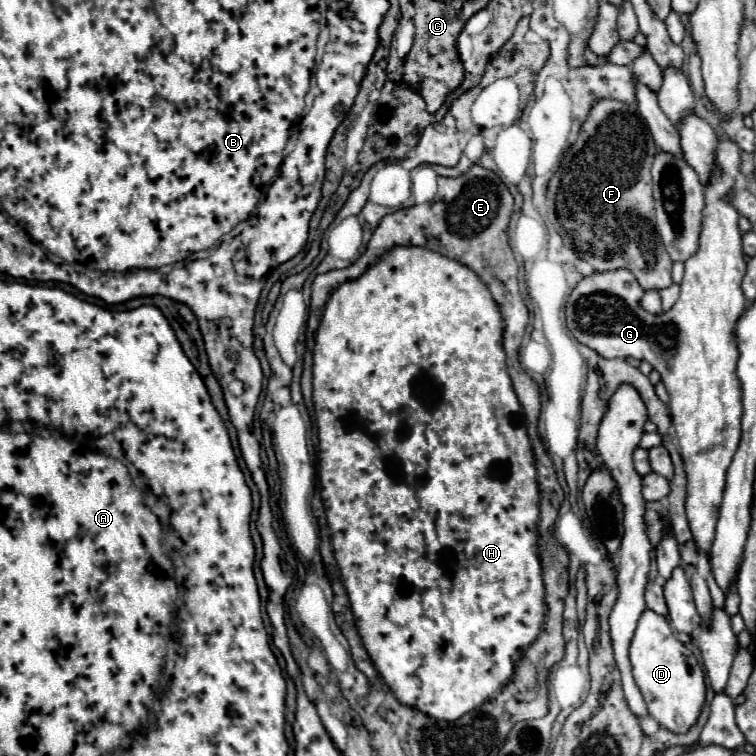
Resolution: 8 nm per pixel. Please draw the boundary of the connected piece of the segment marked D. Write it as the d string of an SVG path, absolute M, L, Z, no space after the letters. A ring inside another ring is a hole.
M644 610L630 644L630 662L650 716L672 732L686 732L696 722L706 700L704 672L694 654L678 640L664 616Z

